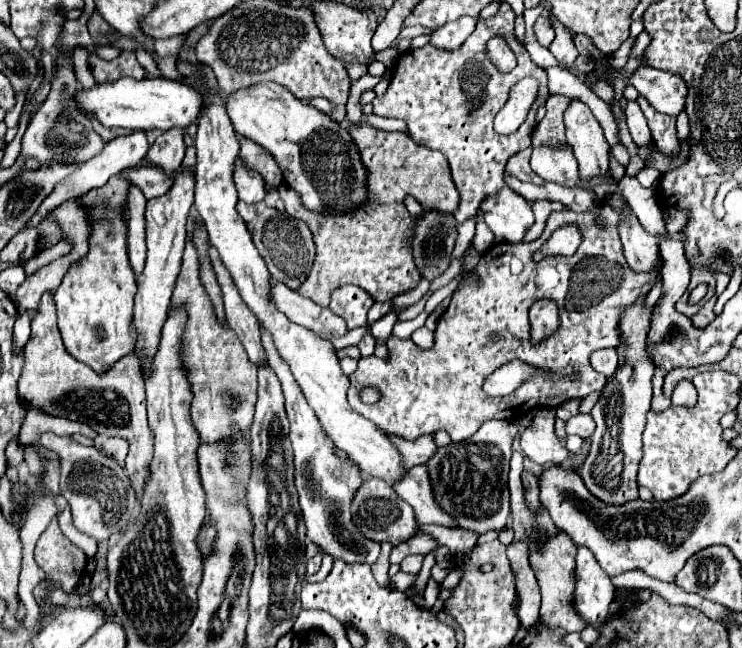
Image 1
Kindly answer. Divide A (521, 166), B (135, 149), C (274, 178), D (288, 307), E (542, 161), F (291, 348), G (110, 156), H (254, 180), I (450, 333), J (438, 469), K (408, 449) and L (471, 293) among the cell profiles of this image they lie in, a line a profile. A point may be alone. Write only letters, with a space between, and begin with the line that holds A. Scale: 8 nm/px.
A
B G
C
D
E
F
H
I L
J
K

